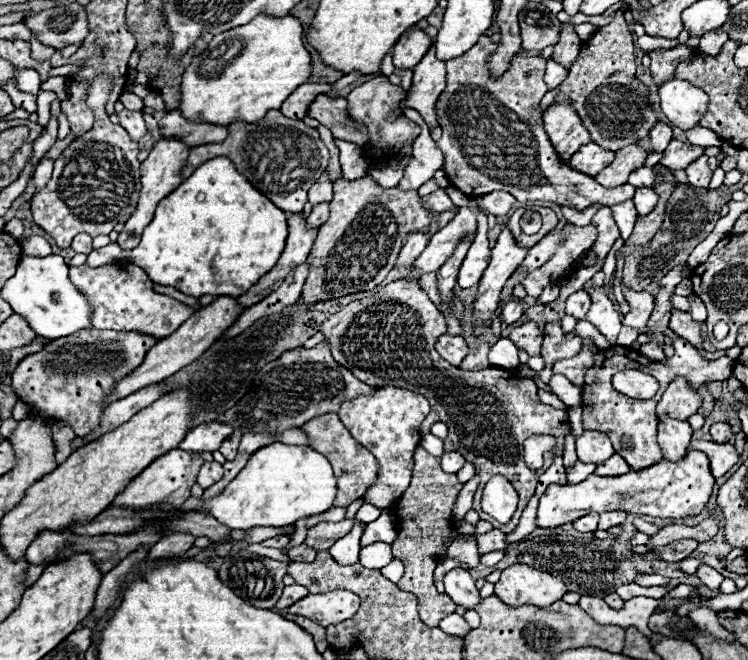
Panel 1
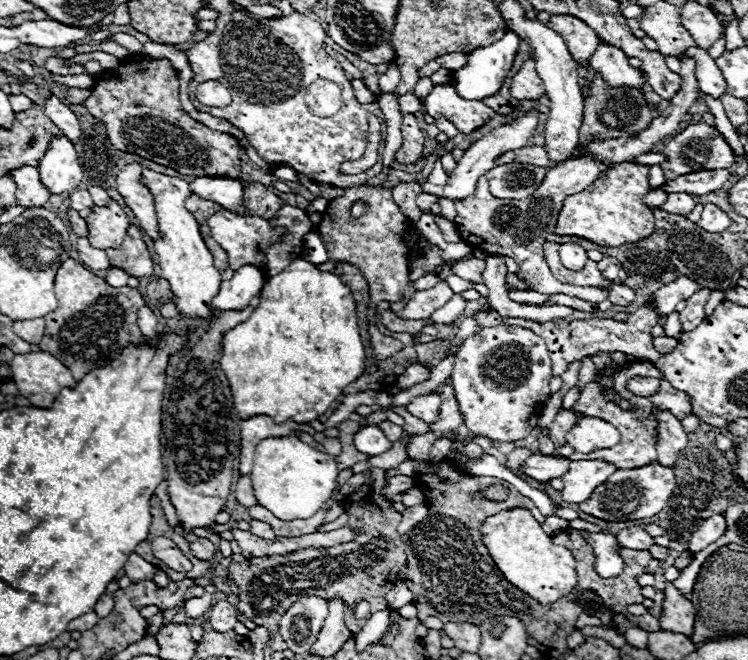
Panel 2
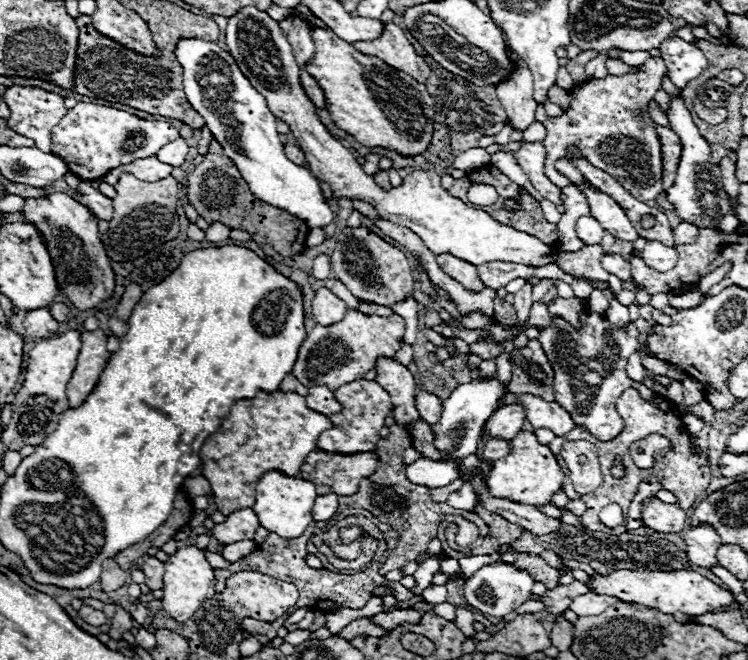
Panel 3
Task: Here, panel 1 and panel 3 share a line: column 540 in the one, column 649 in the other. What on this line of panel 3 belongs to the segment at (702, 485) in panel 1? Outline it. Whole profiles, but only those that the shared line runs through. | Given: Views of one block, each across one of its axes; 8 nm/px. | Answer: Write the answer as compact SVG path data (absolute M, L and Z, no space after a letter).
M644 498L642 506L642 520L648 528L654 532L664 532L664 534L678 534L686 528L688 516L686 510L682 510L678 504L666 504L660 498Z

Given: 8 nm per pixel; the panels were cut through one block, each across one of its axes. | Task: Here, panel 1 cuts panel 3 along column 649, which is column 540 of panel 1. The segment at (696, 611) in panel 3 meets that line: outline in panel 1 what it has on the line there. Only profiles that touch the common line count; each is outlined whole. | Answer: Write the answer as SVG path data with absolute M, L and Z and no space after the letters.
M514 564L502 570L502 578L494 584L494 594L512 608L522 604L544 608L560 600L566 592L562 580L526 564Z

